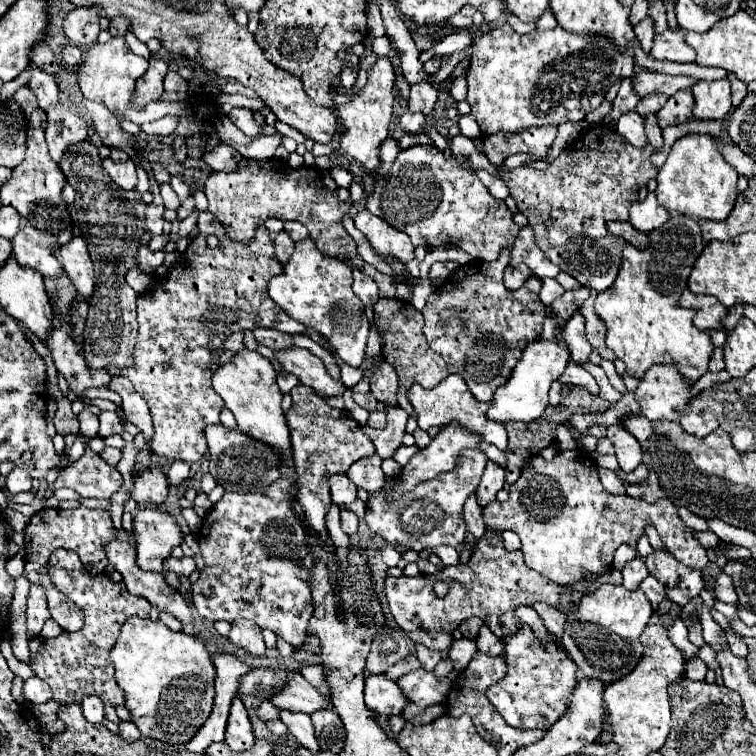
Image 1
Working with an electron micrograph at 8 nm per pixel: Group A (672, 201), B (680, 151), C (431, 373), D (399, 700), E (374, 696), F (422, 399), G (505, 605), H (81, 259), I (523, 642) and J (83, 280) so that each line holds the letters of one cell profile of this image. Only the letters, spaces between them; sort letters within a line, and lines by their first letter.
A B
C
D E
F
G
H J
I

